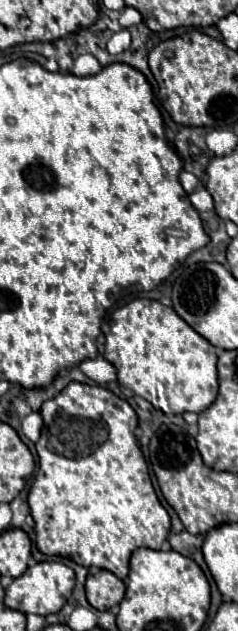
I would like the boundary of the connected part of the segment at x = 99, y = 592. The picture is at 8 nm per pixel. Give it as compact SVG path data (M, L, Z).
M97 570L95 574L87 576L85 582L87 602L95 610L111 610L115 608L125 596L125 584L107 570Z

